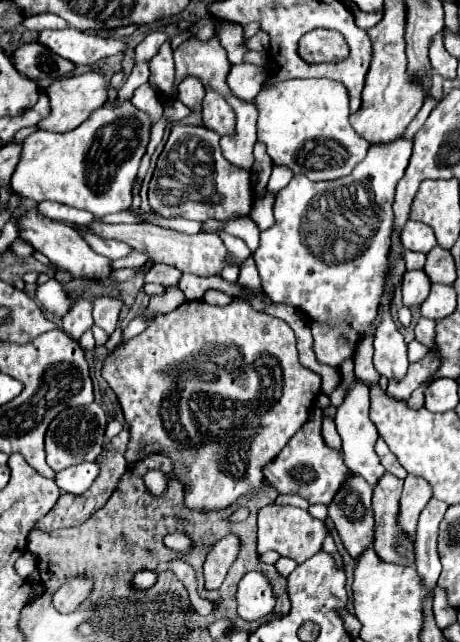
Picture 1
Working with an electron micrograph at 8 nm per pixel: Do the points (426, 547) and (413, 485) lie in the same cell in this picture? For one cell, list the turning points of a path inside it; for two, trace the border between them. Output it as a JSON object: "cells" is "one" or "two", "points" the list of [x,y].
{"cells":"two","points":[[414,539],[420,514],[422,513],[422,510],[426,507],[426,504],[428,504],[428,502],[433,497]]}

